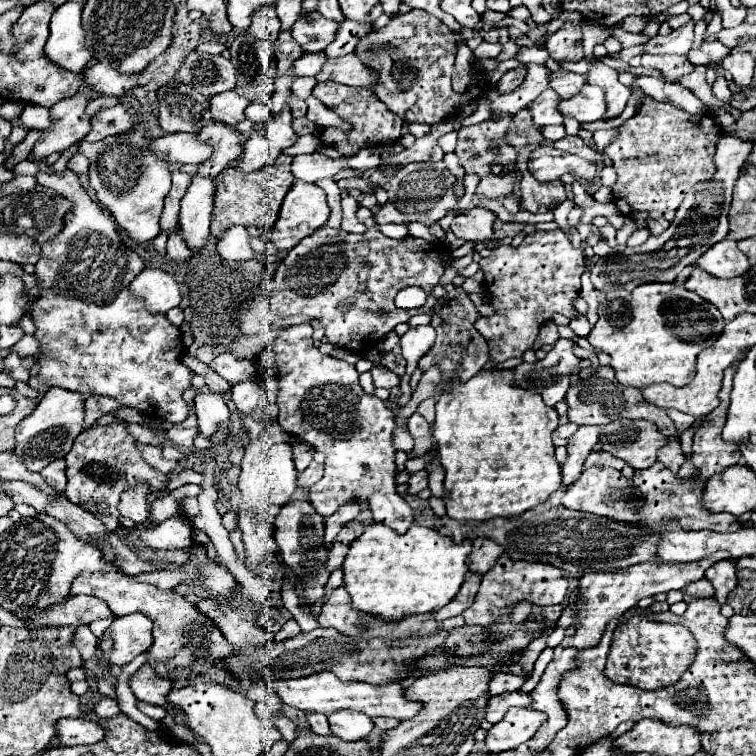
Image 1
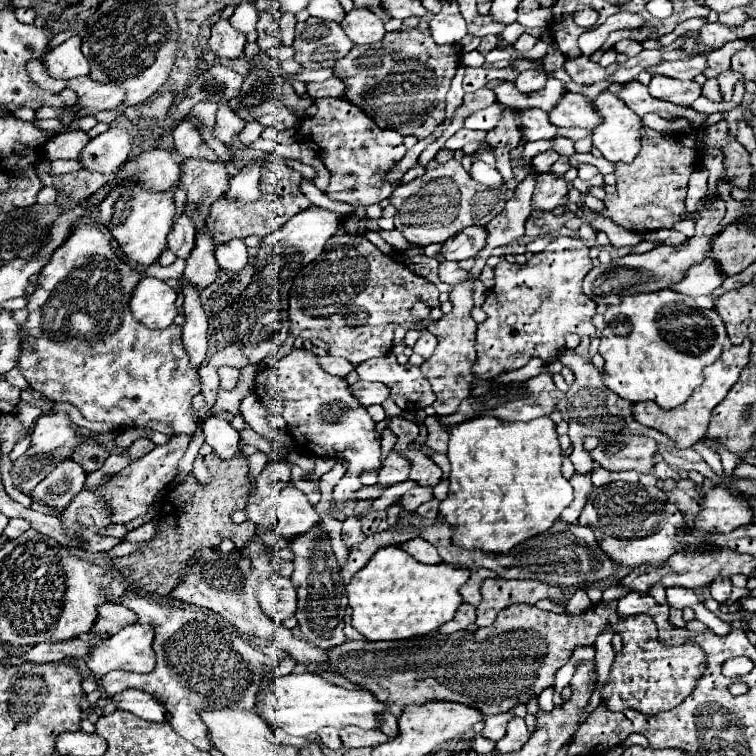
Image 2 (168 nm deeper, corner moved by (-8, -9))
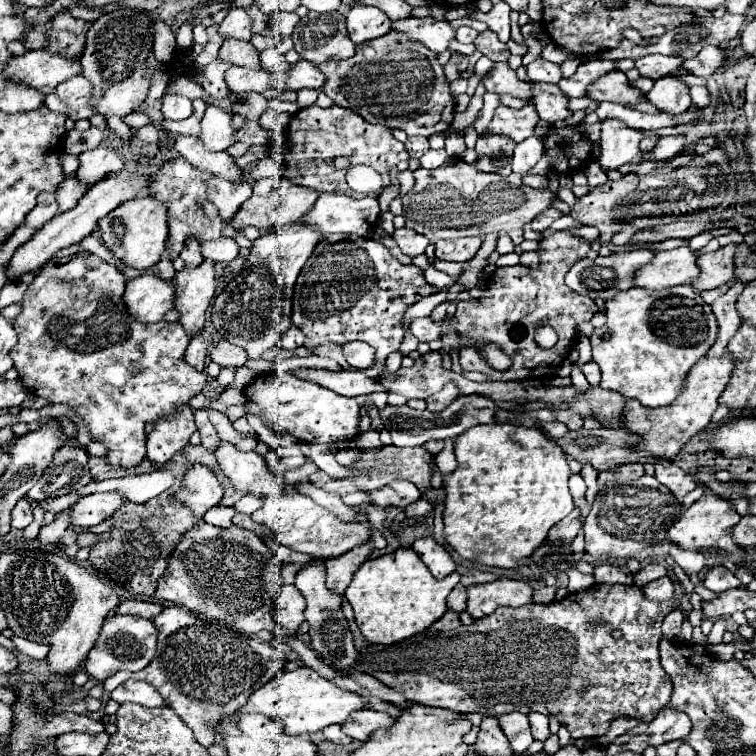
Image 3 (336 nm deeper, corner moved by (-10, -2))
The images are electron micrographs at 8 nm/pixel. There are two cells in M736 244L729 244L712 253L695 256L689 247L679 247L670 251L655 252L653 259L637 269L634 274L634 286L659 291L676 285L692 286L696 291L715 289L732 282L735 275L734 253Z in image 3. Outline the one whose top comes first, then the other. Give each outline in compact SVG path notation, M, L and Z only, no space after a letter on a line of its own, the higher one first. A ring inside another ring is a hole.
M729 244L715 252L697 256L696 264L699 276L692 282L692 287L702 292L732 282L735 275L735 251L736 244Z
M686 246L670 251L655 252L655 256L647 265L637 269L634 274L634 286L654 291L675 287L676 285L692 286L694 279L699 276L696 259L695 253Z

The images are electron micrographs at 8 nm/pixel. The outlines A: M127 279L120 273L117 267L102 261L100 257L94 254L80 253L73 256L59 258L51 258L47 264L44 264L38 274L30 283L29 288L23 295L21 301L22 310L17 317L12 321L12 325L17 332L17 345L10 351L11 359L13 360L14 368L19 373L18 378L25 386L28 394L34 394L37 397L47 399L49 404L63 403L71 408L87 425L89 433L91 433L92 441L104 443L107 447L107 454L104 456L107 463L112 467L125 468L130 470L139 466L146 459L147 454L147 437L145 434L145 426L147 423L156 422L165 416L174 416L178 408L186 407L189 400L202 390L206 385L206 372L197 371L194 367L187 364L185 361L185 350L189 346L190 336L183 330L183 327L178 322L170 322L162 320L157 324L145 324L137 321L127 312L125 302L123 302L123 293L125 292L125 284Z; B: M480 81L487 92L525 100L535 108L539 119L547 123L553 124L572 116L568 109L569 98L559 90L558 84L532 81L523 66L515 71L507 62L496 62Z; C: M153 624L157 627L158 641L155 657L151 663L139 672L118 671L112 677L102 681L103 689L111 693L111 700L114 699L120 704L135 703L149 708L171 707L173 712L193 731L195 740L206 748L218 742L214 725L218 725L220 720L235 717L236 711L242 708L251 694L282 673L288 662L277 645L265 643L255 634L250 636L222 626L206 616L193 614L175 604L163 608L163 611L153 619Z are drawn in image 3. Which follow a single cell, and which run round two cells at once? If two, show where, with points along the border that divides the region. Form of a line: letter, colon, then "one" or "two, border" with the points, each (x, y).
A: one
B: two, border (516, 71), (516, 76), (529, 86), (529, 102)
C: two, border (110, 692), (128, 678), (140, 679), (147, 682), (158, 693), (165, 705)

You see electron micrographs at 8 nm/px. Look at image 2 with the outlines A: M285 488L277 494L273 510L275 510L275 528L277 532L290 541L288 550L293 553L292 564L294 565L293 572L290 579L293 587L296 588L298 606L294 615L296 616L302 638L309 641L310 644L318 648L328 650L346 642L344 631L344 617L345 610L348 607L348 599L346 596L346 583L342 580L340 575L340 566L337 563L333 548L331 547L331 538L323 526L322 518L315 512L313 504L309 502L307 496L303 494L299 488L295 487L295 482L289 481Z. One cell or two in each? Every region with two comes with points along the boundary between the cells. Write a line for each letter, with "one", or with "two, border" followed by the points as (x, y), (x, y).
A: two, border (321, 521), (302, 534), (296, 535), (290, 542)

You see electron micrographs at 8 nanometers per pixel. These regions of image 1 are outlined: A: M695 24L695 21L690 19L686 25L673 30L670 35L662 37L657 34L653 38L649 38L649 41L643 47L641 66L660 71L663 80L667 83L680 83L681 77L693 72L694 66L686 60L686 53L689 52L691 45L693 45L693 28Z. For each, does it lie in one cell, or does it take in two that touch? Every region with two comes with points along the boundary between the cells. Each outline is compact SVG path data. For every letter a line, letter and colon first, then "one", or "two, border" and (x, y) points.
A: two, border (642, 54), (681, 54), (685, 56)

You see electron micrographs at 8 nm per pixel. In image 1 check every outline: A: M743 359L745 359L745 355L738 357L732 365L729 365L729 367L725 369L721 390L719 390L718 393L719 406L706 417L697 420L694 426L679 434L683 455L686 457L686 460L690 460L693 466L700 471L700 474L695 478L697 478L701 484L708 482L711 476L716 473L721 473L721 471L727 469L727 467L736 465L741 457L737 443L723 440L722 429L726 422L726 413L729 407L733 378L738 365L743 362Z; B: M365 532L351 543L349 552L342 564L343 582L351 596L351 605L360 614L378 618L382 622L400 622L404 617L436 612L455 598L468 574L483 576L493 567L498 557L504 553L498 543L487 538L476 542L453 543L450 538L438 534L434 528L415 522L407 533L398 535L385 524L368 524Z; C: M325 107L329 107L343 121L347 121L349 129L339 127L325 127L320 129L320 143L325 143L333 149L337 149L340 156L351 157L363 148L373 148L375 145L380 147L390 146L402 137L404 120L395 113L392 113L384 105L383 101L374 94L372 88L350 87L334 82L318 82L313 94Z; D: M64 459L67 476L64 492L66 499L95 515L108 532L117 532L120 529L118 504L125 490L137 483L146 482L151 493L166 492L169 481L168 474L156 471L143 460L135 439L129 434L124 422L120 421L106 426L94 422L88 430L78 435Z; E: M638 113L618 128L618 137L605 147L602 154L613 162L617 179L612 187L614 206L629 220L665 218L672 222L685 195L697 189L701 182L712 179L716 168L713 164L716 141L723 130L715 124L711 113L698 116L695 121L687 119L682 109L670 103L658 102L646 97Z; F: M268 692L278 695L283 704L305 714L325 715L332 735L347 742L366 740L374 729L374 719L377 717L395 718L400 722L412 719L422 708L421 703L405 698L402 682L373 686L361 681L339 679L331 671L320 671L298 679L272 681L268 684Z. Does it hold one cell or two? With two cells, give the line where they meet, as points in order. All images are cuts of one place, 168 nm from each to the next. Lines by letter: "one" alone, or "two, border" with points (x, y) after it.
A: two, border (702, 419), (700, 425), (693, 432), (691, 448), (693, 453), (689, 457), (690, 459)
B: two, border (472, 542), (469, 554), (464, 561), (469, 572)
C: one
D: one
E: one
F: two, border (328, 718), (337, 710), (351, 709), (363, 712), (373, 720)

